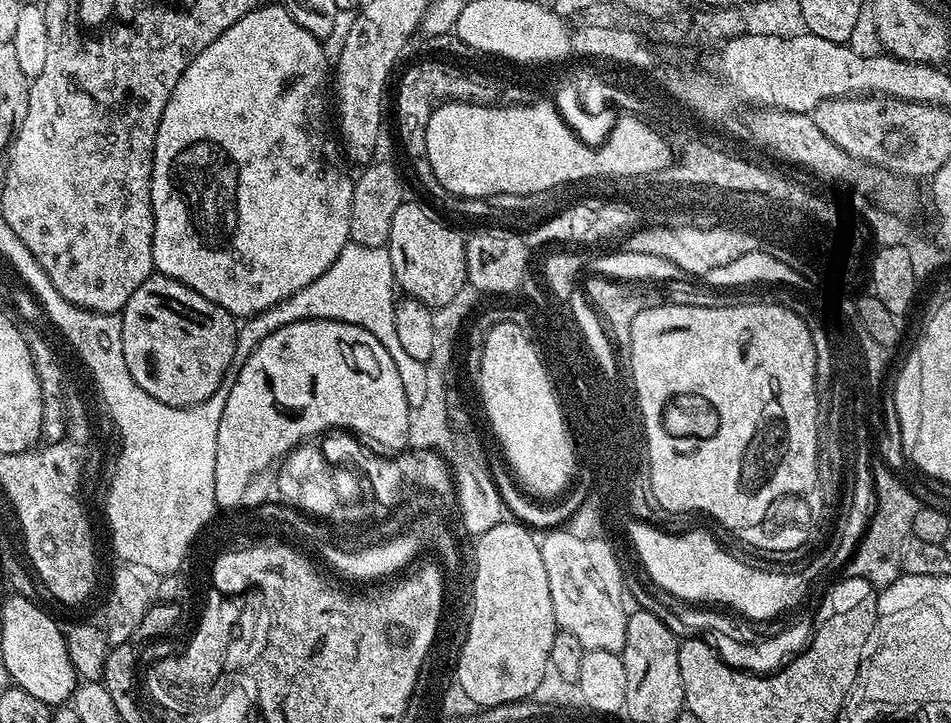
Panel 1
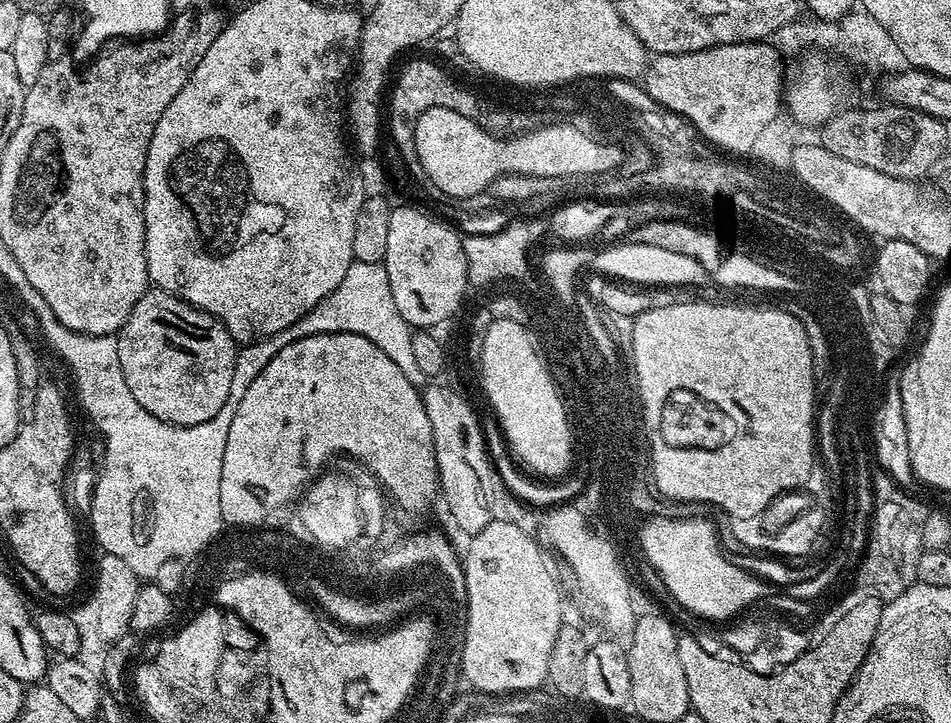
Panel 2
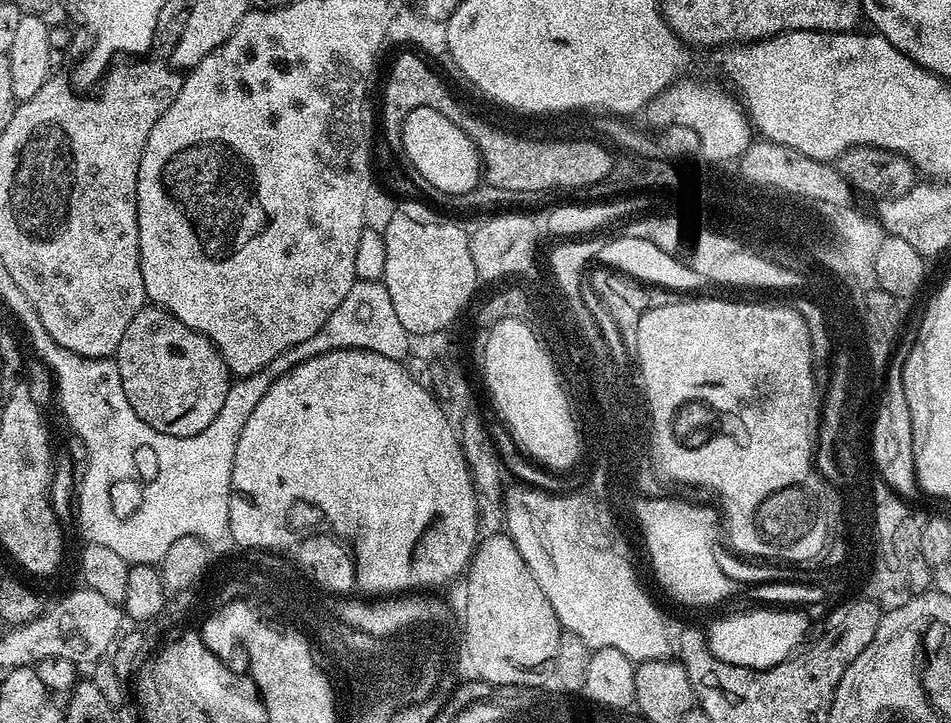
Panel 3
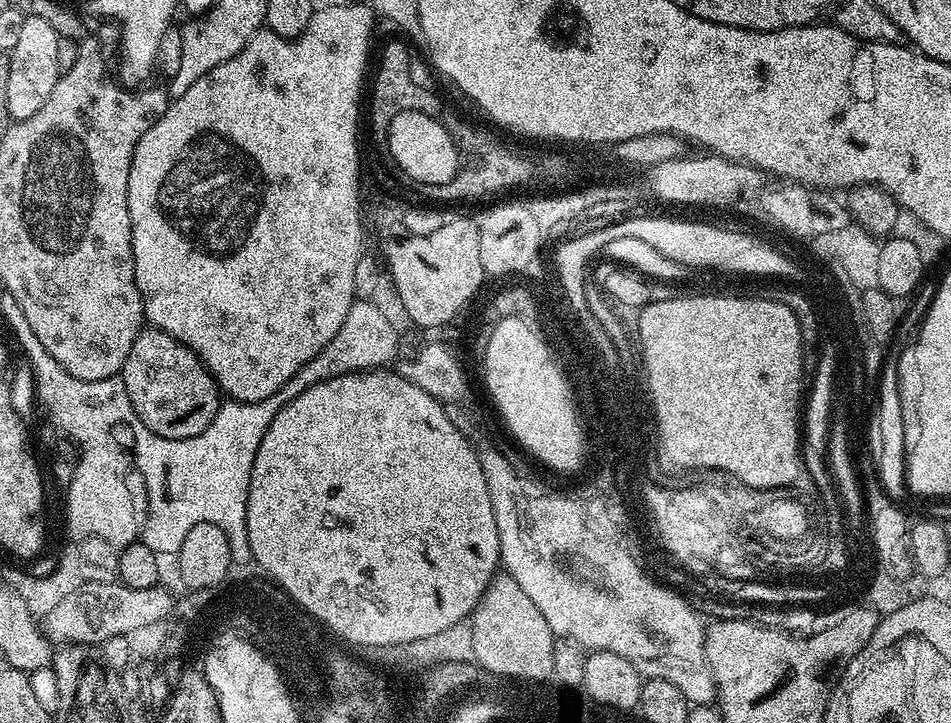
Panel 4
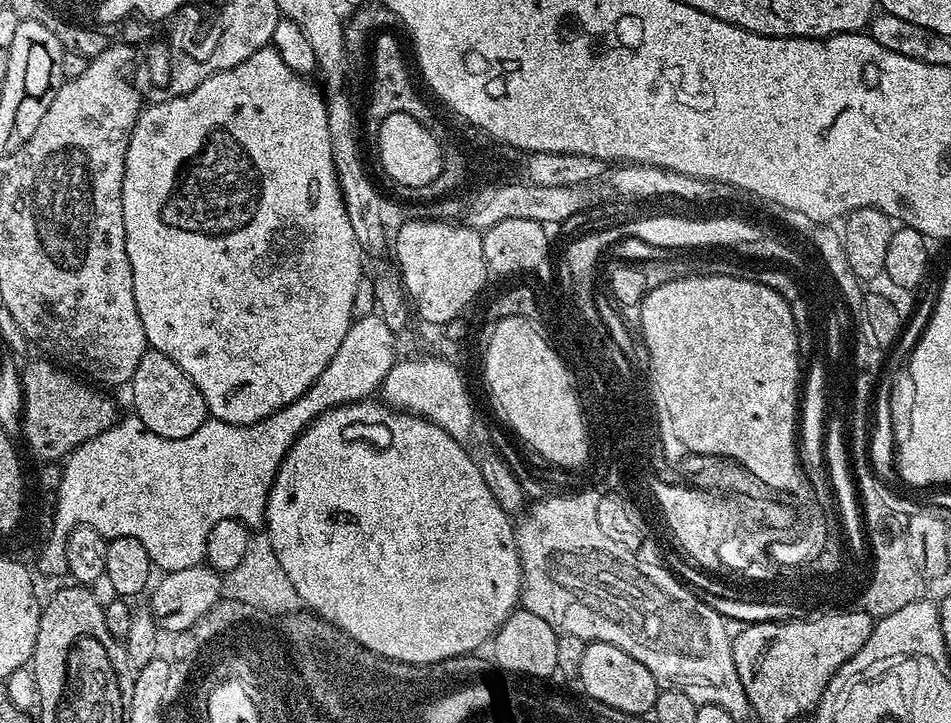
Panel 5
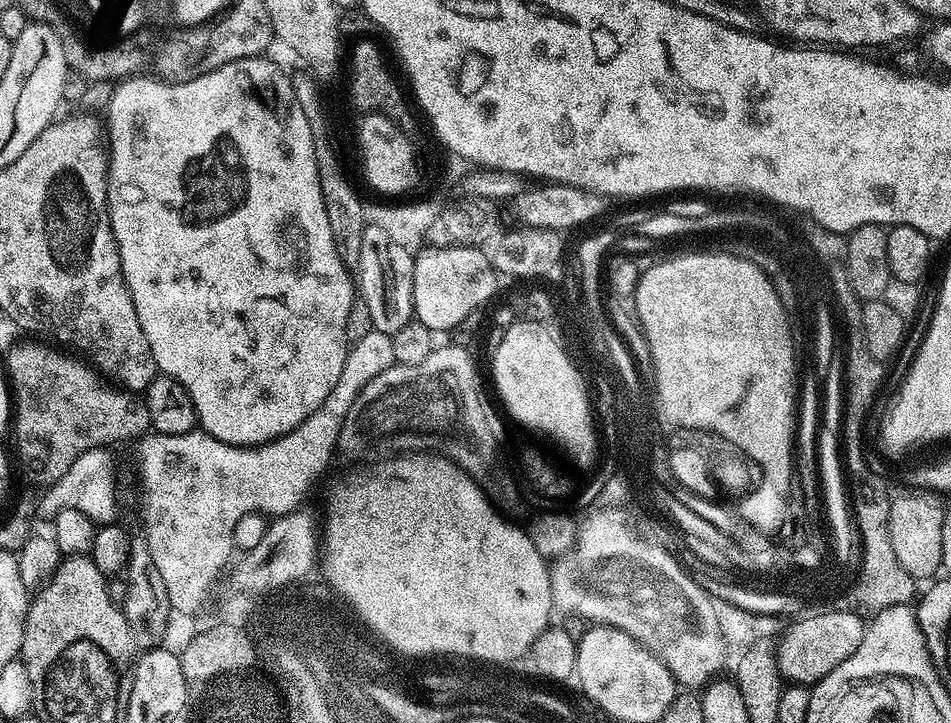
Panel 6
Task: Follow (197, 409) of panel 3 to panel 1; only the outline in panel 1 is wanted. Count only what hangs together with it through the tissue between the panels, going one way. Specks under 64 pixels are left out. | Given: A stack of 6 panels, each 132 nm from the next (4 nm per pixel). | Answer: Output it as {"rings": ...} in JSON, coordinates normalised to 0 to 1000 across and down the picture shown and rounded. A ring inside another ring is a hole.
{"rings":[[[161,379],[137,407],[137,418],[132,418],[129,432],[125,433],[128,451],[128,490],[132,495],[132,512],[137,512],[137,523],[158,545],[158,550],[166,550],[175,562],[199,564],[205,559],[217,556],[229,539],[233,523],[240,509],[245,508],[248,492],[248,448],[249,444],[233,423],[221,418],[221,412],[212,412],[200,396],[191,396],[178,382]]]}

